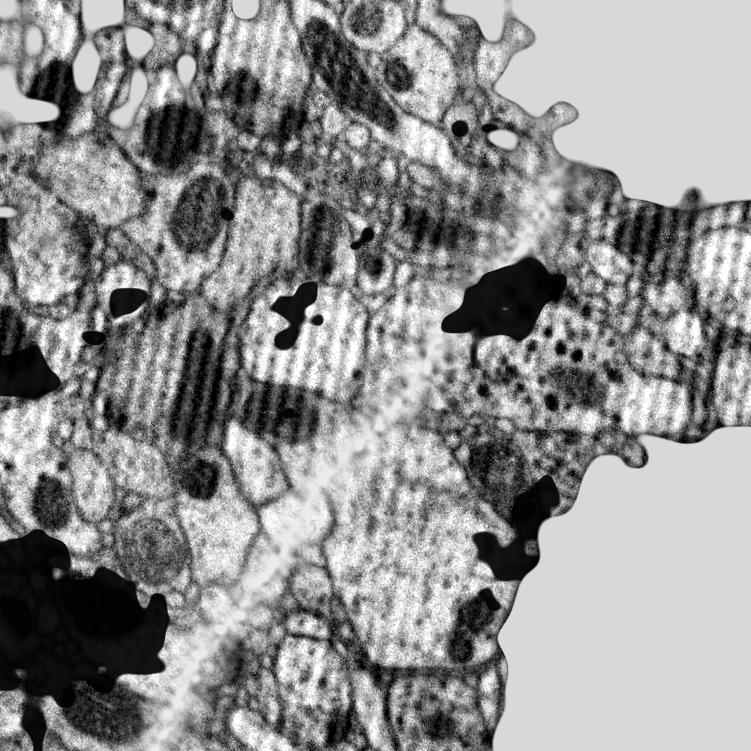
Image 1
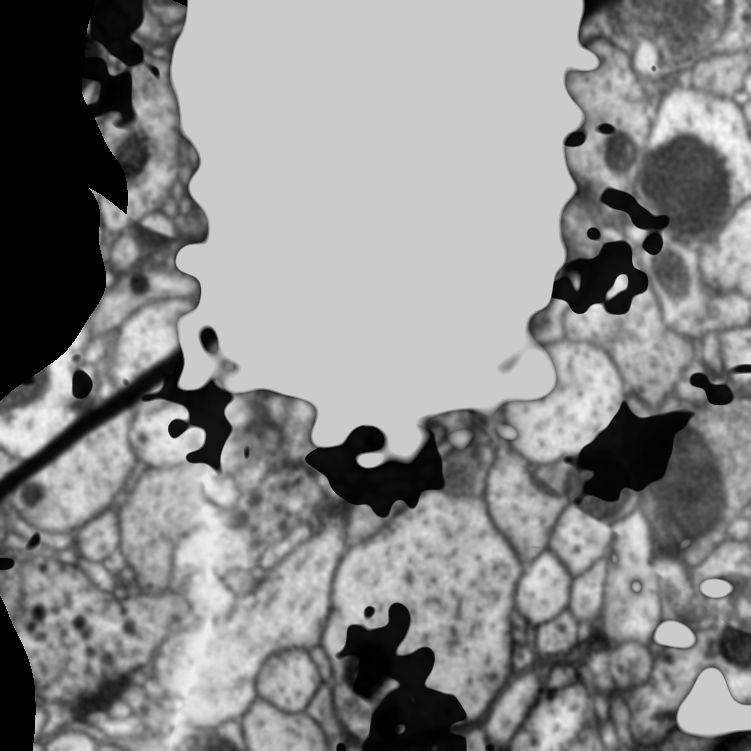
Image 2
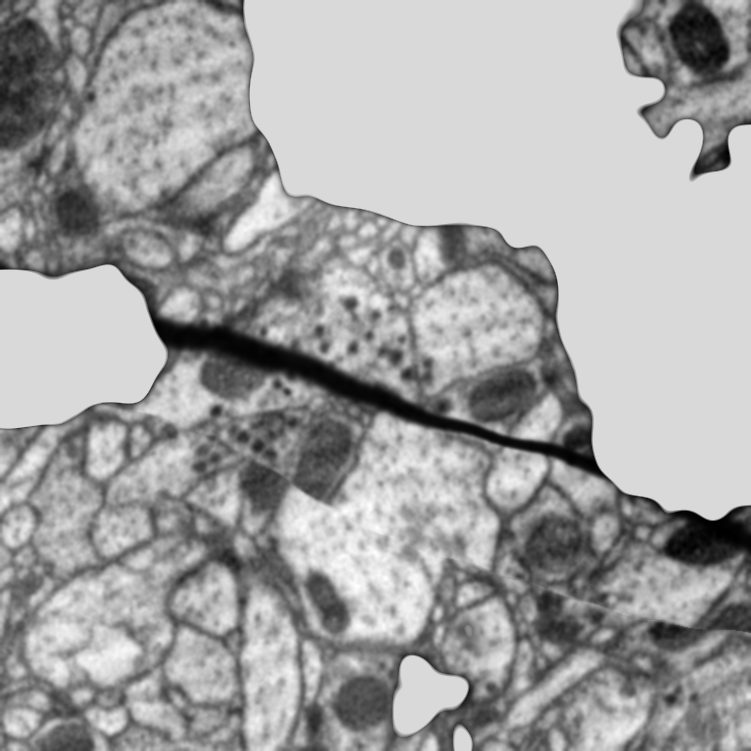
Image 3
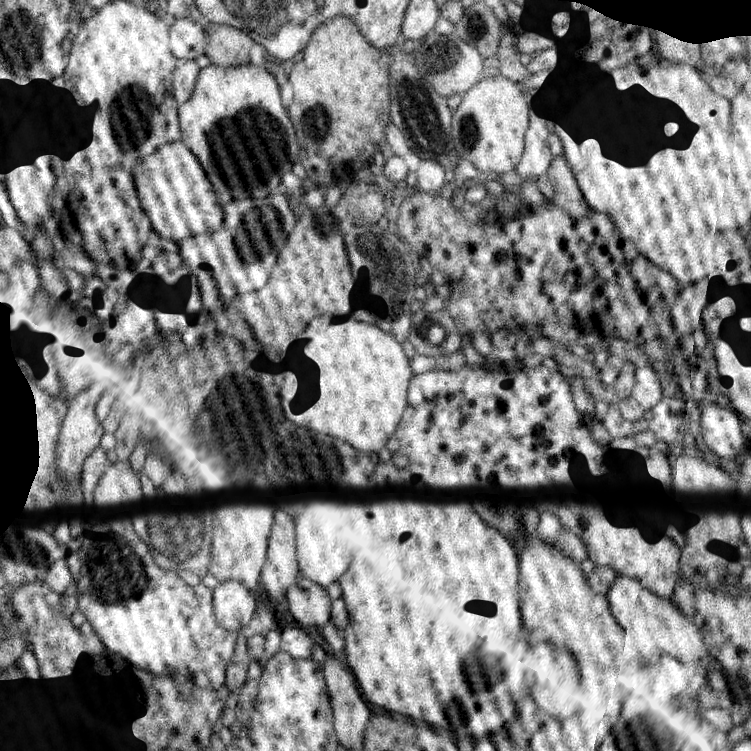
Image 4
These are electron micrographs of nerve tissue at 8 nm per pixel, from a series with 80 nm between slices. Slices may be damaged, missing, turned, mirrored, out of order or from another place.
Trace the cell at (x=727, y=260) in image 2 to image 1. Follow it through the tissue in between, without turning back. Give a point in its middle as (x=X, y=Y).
(x=93, y=175)

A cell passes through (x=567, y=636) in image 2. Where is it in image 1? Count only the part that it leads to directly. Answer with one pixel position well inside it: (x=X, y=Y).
(x=313, y=587)

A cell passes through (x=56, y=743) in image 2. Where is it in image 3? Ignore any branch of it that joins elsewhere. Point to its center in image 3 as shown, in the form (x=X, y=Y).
(x=20, y=723)

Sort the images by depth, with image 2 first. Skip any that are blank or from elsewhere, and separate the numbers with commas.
2, 4, 1, 3

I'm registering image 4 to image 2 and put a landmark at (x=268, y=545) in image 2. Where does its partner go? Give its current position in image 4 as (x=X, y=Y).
(x=583, y=532)

